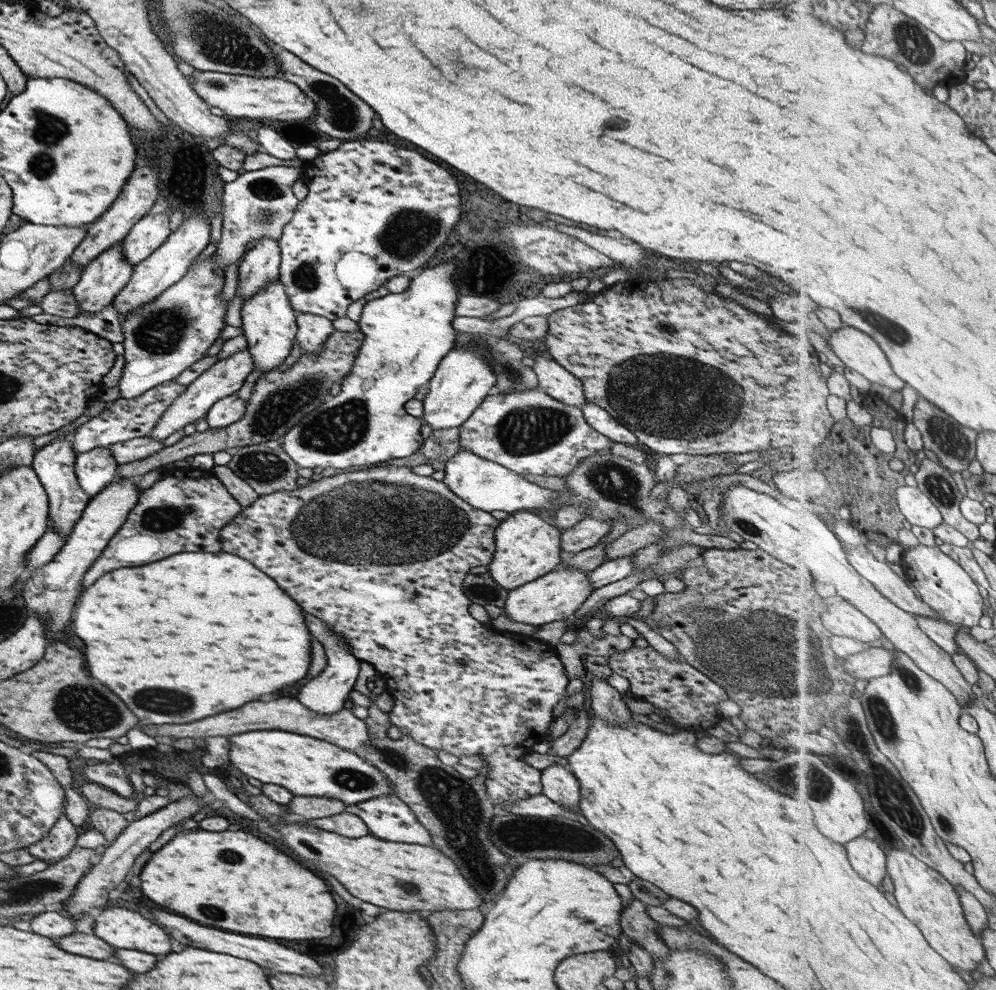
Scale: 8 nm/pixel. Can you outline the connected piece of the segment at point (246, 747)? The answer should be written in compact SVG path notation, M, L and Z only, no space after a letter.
M253 730L253 732L245 732L245 734L233 734L233 736L229 736L229 738L227 738L227 740L229 740L228 759L229 759L230 765L235 766L235 769L237 769L237 771L240 771L241 773L243 773L243 775L245 775L247 778L253 778L255 780L258 780L262 784L275 784L275 786L281 786L281 788L285 788L287 790L289 790L289 792L292 794L292 796L306 796L306 797L308 797L308 796L320 796L320 797L325 797L325 798L332 798L332 799L335 799L338 801L343 801L347 806L347 805L357 804L359 801L363 802L364 800L369 800L370 798L375 798L376 796L393 795L394 794L394 792L391 792L391 794L389 794L389 789L387 789L387 787L390 787L391 789L393 787L393 785L391 785L391 783L389 783L389 780L384 780L383 776L381 776L381 772L379 772L379 770L375 769L375 767L373 765L371 765L370 763L368 763L361 755L357 755L353 752L345 751L345 750L341 749L340 747L337 747L331 743L327 743L326 741L321 741L320 739L305 737L304 735L299 735L299 734L292 734L291 732L284 731L284 730Z

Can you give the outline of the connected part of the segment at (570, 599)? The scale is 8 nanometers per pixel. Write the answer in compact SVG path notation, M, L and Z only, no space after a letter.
M560 562L551 572L508 591L503 611L515 622L530 624L536 628L556 620L567 621L593 591L588 585L589 573L573 567L568 568Z

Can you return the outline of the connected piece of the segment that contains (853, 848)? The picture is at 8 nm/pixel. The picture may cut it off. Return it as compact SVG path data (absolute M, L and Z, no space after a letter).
M860 836L846 844L855 870L869 882L879 886L888 875L888 854L879 838Z

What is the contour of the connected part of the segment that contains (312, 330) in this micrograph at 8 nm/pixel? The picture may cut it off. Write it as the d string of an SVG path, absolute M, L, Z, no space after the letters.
M295 312L295 315L294 340L298 342L301 353L317 354L322 349L322 342L333 332L331 321L311 313Z

